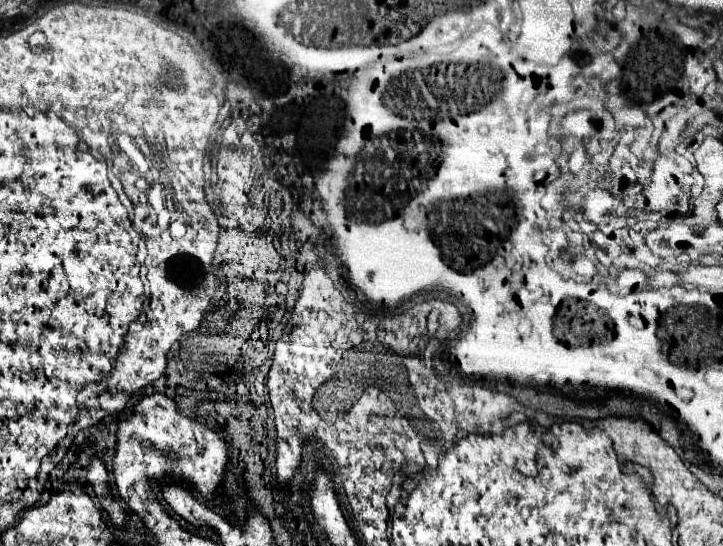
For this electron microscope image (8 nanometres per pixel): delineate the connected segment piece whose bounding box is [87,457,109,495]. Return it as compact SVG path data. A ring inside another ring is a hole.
M93 457L91 463L89 463L89 467L87 467L87 483L93 487L95 495L97 495L97 481L99 479L105 479L107 481L109 479L109 473L107 473L105 463L99 457Z

